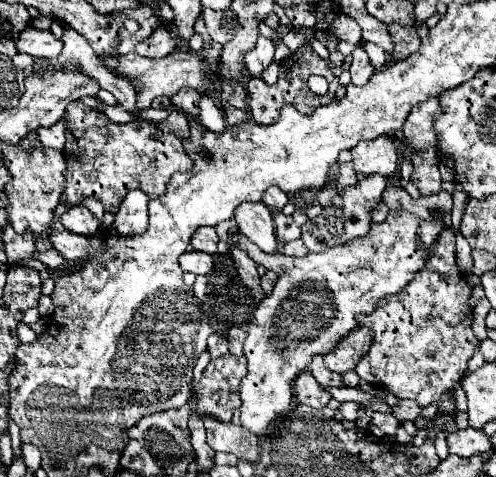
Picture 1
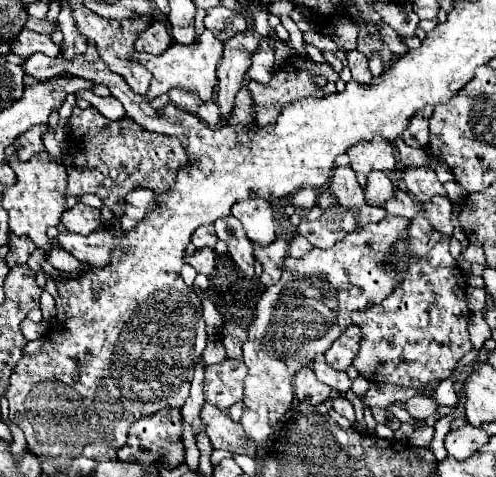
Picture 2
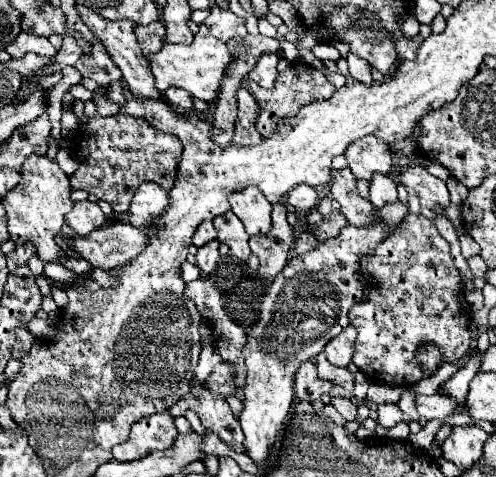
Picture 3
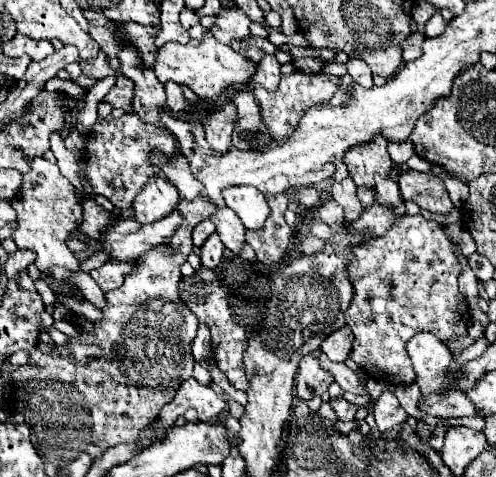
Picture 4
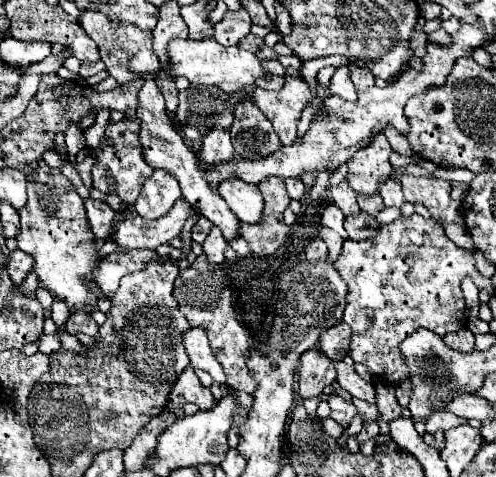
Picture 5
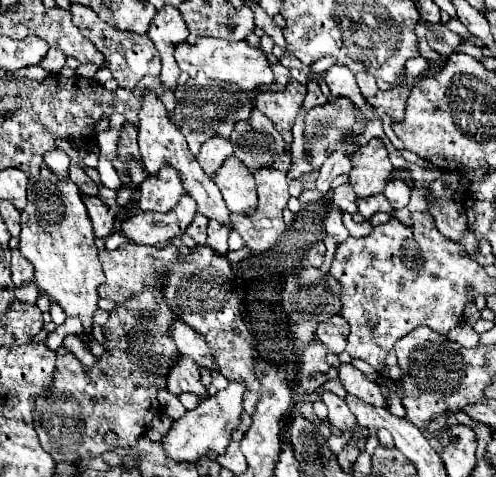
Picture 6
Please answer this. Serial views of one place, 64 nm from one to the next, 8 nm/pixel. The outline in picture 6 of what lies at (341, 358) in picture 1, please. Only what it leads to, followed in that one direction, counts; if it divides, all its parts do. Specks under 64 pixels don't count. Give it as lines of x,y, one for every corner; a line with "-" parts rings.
332,316
328,322
320,324
316,330
318,340
332,352
332,354
342,354
346,348
346,338
348,338
348,322
342,316

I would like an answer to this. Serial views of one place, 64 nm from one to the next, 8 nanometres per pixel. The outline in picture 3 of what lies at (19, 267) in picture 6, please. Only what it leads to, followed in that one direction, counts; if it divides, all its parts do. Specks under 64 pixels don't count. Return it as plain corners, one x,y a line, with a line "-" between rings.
16,244
16,248
6,254
6,260
8,260
8,270
14,272
18,266
24,266
32,254
36,254
36,248
32,248
32,244

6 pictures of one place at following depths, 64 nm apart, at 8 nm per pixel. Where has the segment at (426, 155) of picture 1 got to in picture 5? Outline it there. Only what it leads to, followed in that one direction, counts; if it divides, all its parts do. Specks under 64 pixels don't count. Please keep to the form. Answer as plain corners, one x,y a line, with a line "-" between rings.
404,174
400,182
402,182
402,192
406,202
426,206
440,224
464,222
461,205
448,196
450,184
446,180
438,180
432,176

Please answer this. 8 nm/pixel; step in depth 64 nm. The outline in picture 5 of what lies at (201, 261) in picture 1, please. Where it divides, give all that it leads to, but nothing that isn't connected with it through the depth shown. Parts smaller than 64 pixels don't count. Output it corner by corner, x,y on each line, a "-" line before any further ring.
214,226
212,232
208,234
208,238
202,244
204,256
208,258
208,262
212,264
222,264
224,262
224,248
226,248
226,240
222,236
222,232

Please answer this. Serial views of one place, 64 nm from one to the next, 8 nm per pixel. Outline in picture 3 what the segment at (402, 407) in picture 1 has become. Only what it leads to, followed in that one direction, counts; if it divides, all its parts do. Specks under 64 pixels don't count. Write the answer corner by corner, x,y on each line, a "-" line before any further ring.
434,394
434,396
416,396
414,398
416,410
420,416
424,416
426,420
444,420
448,414
452,414
452,410
458,406
454,398
450,396
442,396
442,394

